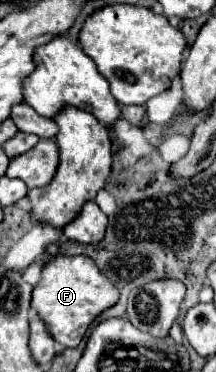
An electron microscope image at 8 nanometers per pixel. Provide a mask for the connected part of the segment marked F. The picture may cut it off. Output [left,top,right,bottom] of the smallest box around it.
[31,255,119,347]

